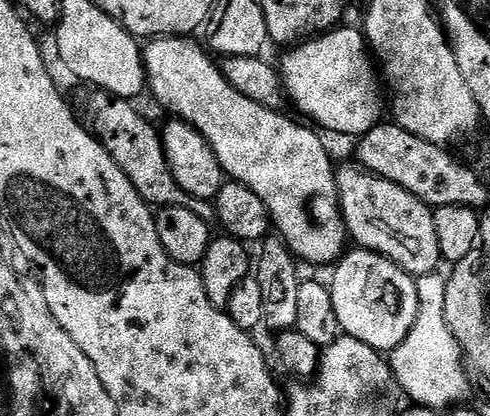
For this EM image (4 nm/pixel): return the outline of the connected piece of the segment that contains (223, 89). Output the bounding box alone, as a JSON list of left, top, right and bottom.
[142,37,350,266]

